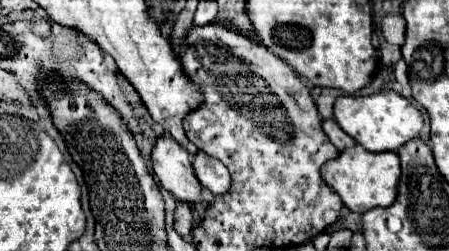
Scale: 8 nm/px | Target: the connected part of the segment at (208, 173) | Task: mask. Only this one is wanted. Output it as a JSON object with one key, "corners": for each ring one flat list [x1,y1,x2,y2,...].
{"corners":[[197,152,195,160,193,160,193,168,195,168,195,176,199,178,199,182,211,190,215,196,223,196,231,190,231,174,227,170,227,166,223,162,219,162,217,158,211,158,205,152]]}

